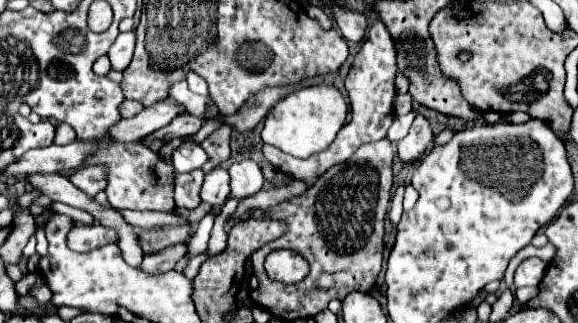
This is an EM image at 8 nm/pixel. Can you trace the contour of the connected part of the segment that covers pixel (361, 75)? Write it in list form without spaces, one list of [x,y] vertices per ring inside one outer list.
[[[377,20],[375,24],[369,26],[365,42],[361,44],[361,50],[355,56],[353,66],[347,74],[345,88],[347,88],[349,100],[351,100],[351,122],[347,126],[343,126],[343,130],[339,130],[335,142],[327,150],[313,154],[311,158],[303,158],[303,160],[289,156],[271,144],[263,144],[263,156],[273,164],[273,168],[277,172],[283,172],[287,176],[293,176],[295,180],[303,180],[303,182],[311,184],[315,178],[325,174],[331,166],[335,166],[339,162],[347,162],[347,158],[351,158],[351,154],[355,154],[355,150],[361,144],[385,138],[387,128],[393,122],[393,104],[391,102],[395,96],[395,86],[393,86],[395,72],[397,72],[395,44],[393,44],[391,34],[387,32],[385,24],[381,20]]]

